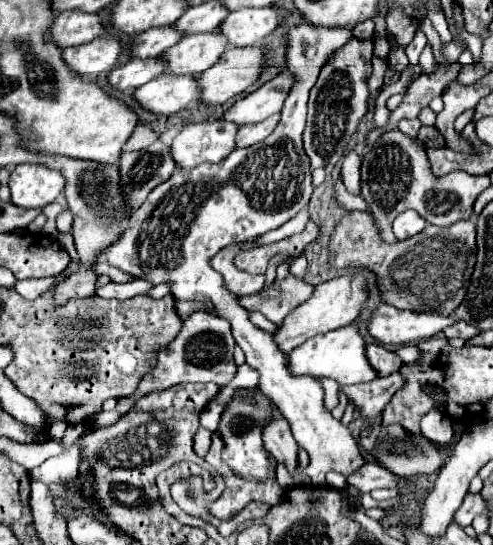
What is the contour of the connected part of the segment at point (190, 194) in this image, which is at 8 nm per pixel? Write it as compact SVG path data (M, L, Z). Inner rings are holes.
M302 23L296 29L288 31L288 49L286 49L286 65L288 69L296 75L296 83L284 103L282 109L282 119L268 135L266 143L256 143L252 147L244 149L234 149L228 159L222 159L220 163L200 163L194 169L180 169L176 171L168 181L160 183L148 197L146 201L134 211L134 215L128 221L128 231L122 235L118 243L114 243L106 251L106 261L134 277L146 279L154 285L158 283L170 283L172 285L172 295L180 301L200 301L206 303L212 315L226 319L232 325L232 335L236 343L242 347L246 355L246 363L254 369L260 371L260 383L258 387L278 405L282 415L288 419L292 427L292 435L296 443L308 451L310 455L310 465L304 469L306 475L312 479L312 485L324 485L324 477L328 471L342 473L344 477L350 477L356 473L362 465L366 465L364 455L360 453L356 439L348 431L342 421L332 419L332 413L324 405L324 391L320 381L312 377L296 377L288 369L288 355L278 349L274 337L270 333L264 333L250 321L250 311L240 305L240 297L234 295L230 289L226 289L224 279L220 273L210 273L210 259L224 249L226 245L242 243L256 239L258 235L278 229L286 221L290 221L300 209L304 209L314 193L312 187L312 173L310 173L310 161L308 155L304 153L302 147L302 133L304 133L304 123L306 123L306 101L308 101L308 91L316 83L318 71L328 59L328 55L344 43L352 39L352 29L354 25L342 25L342 27L316 27L312 23Z

